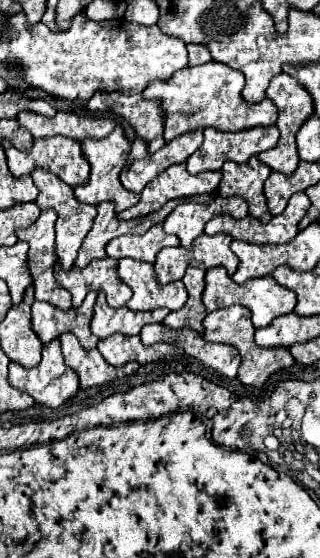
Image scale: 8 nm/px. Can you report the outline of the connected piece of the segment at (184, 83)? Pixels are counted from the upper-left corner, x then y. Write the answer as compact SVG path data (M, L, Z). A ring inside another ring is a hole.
M210 61L200 67L180 69L172 79L150 83L142 93L148 99L160 99L162 109L166 111L164 139L170 141L186 131L194 131L198 127L216 127L220 131L242 131L258 125L274 125L278 119L278 109L270 99L260 103L246 103L242 99L244 77L240 71Z

